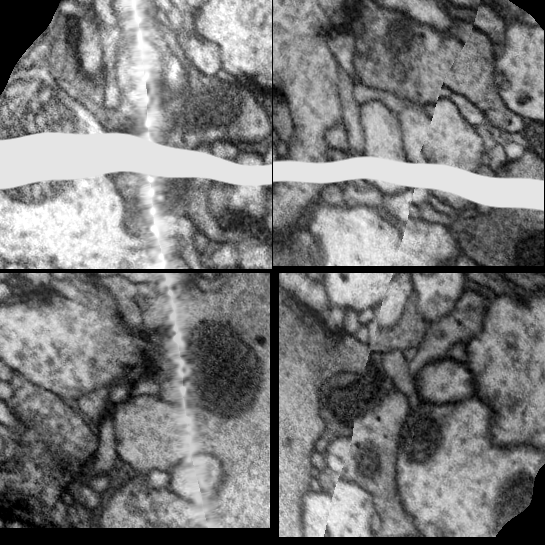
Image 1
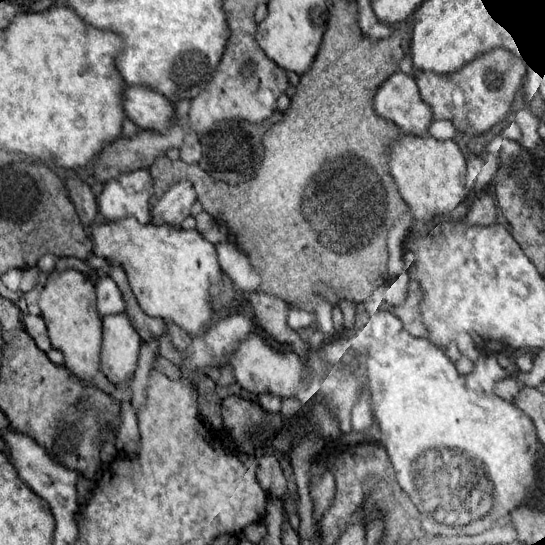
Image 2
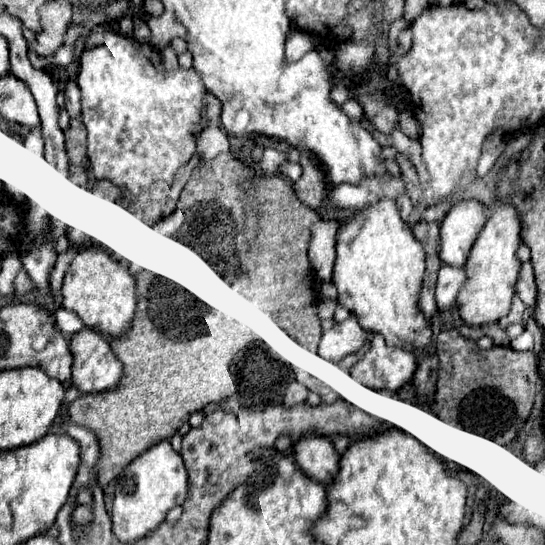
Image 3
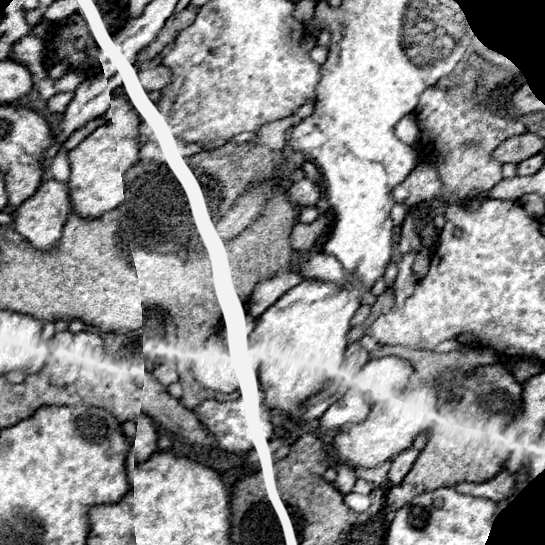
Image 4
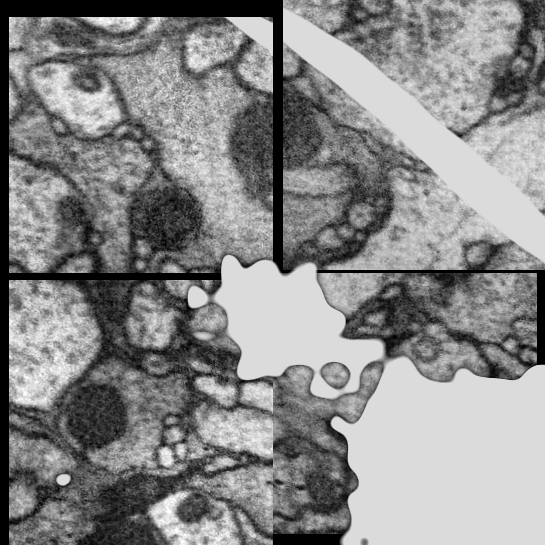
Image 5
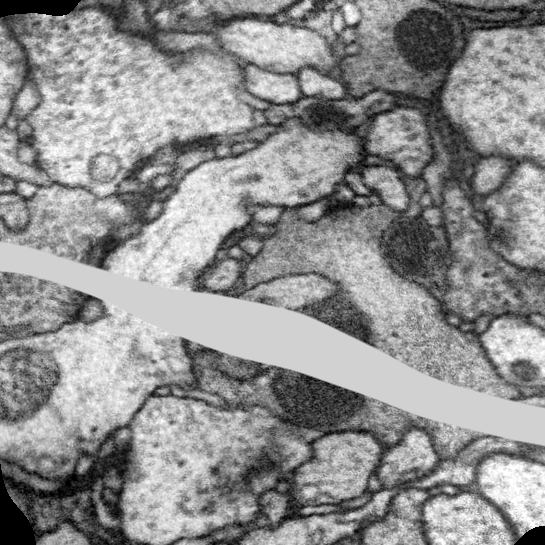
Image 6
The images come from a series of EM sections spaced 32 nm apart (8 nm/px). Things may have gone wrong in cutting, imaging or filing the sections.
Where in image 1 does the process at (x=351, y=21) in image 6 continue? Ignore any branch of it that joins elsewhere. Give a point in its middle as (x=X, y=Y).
(x=513, y=150)

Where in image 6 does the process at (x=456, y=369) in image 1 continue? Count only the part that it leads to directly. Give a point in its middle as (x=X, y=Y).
(x=491, y=171)

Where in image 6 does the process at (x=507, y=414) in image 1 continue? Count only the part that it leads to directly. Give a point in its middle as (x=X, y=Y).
(x=525, y=91)

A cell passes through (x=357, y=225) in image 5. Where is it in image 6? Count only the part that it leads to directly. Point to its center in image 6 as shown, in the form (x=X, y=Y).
(x=223, y=275)

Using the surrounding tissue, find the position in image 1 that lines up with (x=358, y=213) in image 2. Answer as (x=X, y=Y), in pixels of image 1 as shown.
(x=200, y=364)

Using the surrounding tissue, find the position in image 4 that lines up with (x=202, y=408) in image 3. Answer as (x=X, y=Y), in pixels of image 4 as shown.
(x=90, y=322)

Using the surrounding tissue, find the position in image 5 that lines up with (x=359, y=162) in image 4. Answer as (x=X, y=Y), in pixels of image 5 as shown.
(x=417, y=234)

